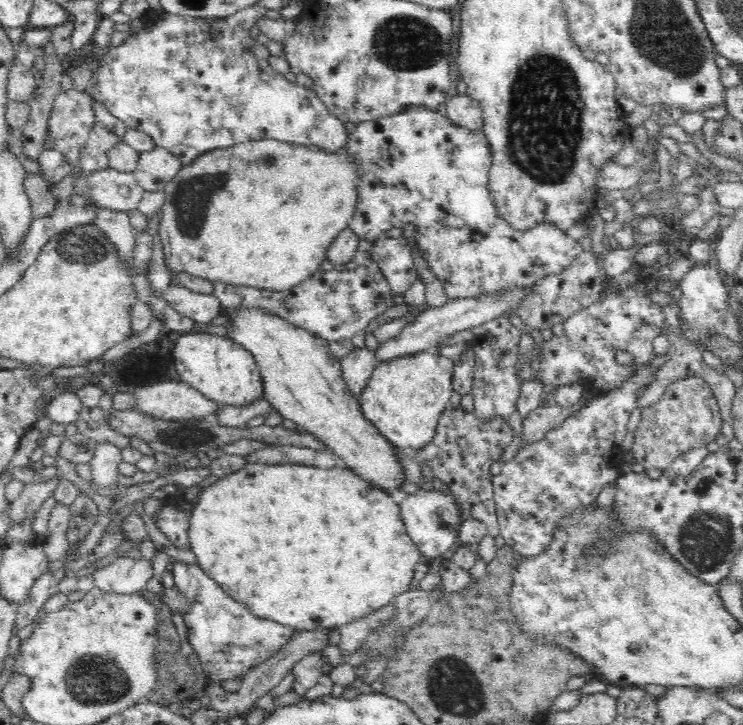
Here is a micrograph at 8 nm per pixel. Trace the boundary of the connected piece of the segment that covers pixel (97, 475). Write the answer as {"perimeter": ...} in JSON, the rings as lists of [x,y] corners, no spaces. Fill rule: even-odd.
{"perimeter":[[[110,441],[98,444],[90,462],[92,488],[96,491],[99,486],[107,488],[114,485],[119,474],[118,465],[122,461],[122,449],[116,444]]]}

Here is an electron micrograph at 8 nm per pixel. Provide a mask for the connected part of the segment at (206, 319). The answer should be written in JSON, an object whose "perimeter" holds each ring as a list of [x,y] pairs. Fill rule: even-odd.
{"perimeter":[[[177,283],[168,284],[163,294],[166,302],[194,322],[210,324],[221,314],[221,302],[212,293],[200,294]]]}

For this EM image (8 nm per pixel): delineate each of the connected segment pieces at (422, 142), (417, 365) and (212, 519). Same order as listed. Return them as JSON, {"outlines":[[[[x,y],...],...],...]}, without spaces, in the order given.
{"outlines":[[[[413,107],[402,111],[394,116],[376,118],[376,120],[362,122],[356,125],[352,134],[347,136],[347,146],[345,152],[353,158],[355,171],[357,172],[356,189],[356,206],[354,206],[354,216],[348,224],[348,229],[352,230],[360,239],[374,242],[378,237],[383,236],[393,228],[405,227],[412,223],[415,225],[415,242],[419,248],[420,254],[426,262],[430,273],[444,286],[449,299],[475,297],[481,294],[493,293],[494,291],[504,290],[508,286],[528,287],[533,286],[542,278],[551,275],[561,274],[567,270],[584,248],[580,240],[570,238],[566,232],[556,229],[553,225],[546,223],[536,226],[533,230],[520,232],[510,229],[508,223],[504,222],[497,212],[497,206],[494,203],[493,196],[490,194],[488,186],[489,170],[492,164],[492,153],[489,147],[489,141],[486,140],[481,130],[466,130],[459,126],[454,126],[444,115],[443,111],[433,111],[423,107]]],[[[435,350],[380,361],[358,395],[363,417],[394,447],[420,450],[432,440],[438,419],[450,404],[454,364]]],[[[286,463],[262,466],[247,465],[238,472],[221,477],[212,486],[204,489],[198,496],[198,502],[192,510],[189,520],[189,541],[191,551],[197,558],[197,564],[224,588],[228,596],[244,602],[250,612],[262,620],[278,622],[293,631],[341,629],[351,622],[370,616],[373,612],[390,605],[393,600],[410,588],[410,582],[415,576],[416,566],[424,562],[424,556],[406,530],[401,508],[389,492],[375,486],[358,475],[350,467],[339,468],[317,467],[306,463]]]]}

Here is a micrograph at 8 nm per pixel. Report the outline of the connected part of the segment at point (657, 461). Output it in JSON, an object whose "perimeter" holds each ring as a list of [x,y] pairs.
{"perimeter":[[[700,377],[678,378],[665,386],[656,402],[642,408],[632,450],[636,463],[646,469],[658,468],[664,471],[682,453],[714,442],[722,423],[723,418],[712,387]]]}

